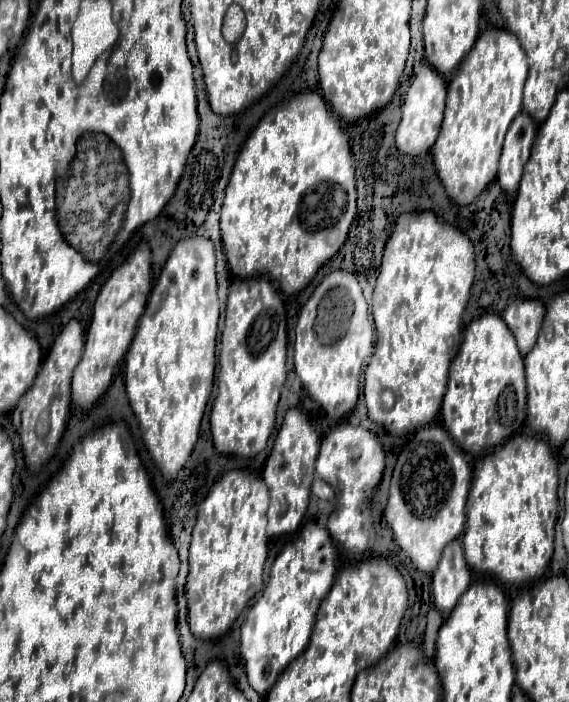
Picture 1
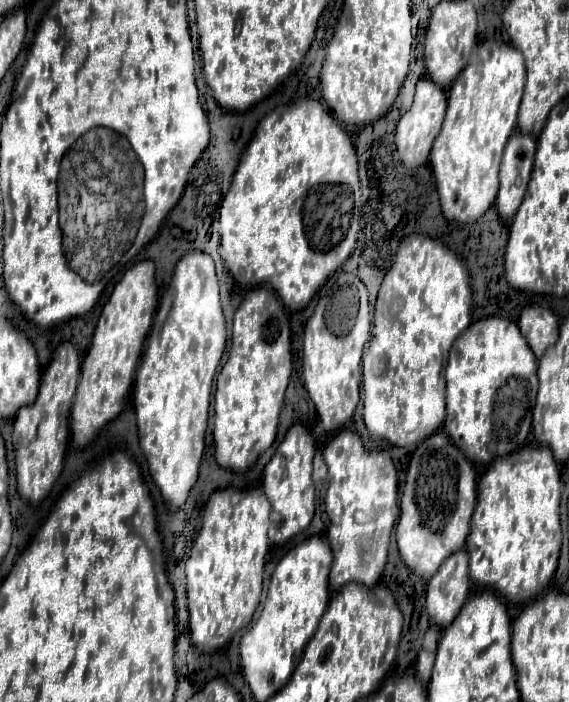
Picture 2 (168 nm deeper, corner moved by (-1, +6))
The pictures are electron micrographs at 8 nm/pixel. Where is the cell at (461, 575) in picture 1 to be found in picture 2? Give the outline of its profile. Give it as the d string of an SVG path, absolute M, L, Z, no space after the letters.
M464 550L452 554L440 570L430 578L426 588L426 610L430 622L446 628L454 622L470 592L468 554Z

